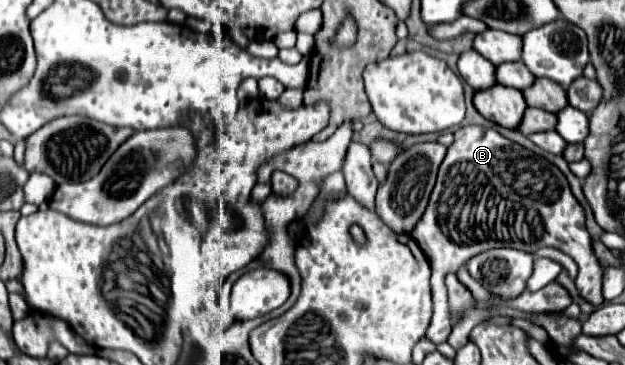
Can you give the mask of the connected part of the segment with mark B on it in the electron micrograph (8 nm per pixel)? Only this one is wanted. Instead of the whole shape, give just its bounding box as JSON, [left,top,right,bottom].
[410,125,602,345]

